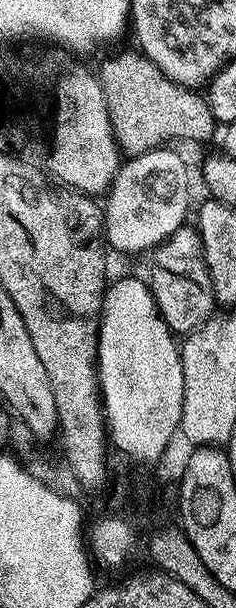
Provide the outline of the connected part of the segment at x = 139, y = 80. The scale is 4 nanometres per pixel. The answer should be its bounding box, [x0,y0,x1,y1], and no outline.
[96,50,218,157]

